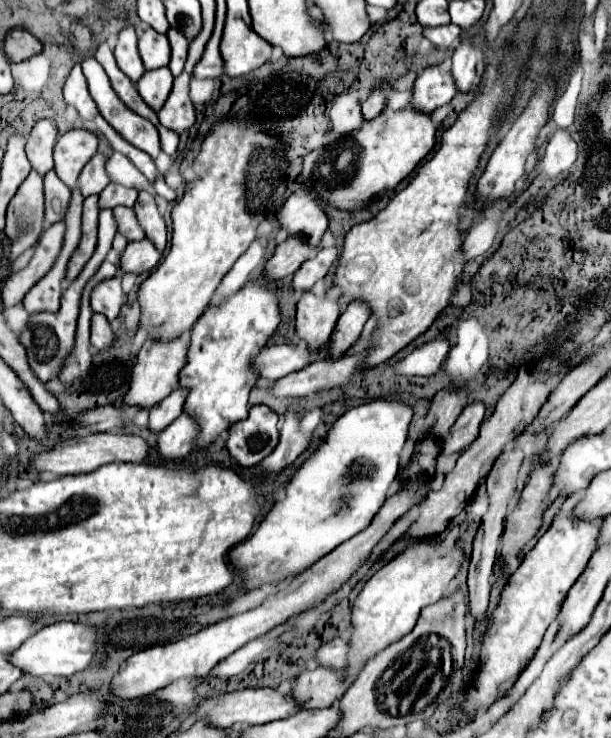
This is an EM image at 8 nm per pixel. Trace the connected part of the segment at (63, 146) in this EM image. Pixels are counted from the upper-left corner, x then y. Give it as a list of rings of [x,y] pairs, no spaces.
[[[86,129],[66,131],[54,145],[54,171],[72,189],[82,167],[96,155],[98,137]]]

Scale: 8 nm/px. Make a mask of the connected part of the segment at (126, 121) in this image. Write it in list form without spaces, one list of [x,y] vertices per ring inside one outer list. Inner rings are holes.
[[[94,57],[86,59],[86,61],[82,63],[82,69],[84,69],[86,81],[88,81],[90,95],[92,95],[92,99],[96,101],[96,105],[98,105],[102,117],[104,117],[104,119],[106,119],[106,121],[108,121],[108,123],[110,123],[110,125],[112,125],[124,139],[128,139],[128,143],[132,143],[134,147],[146,151],[152,159],[156,159],[158,153],[160,153],[160,139],[158,139],[156,127],[154,127],[148,119],[144,119],[144,117],[140,117],[140,115],[132,113],[132,111],[122,103],[112,87],[108,85],[108,75],[104,73],[104,69],[100,69],[100,63],[98,63]]]

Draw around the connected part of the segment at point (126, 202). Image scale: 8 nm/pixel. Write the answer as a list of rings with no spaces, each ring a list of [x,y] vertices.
[[[110,183],[102,193],[100,193],[100,209],[114,209],[116,205],[124,205],[124,207],[132,207],[134,201],[138,197],[136,189],[128,189],[116,183]]]

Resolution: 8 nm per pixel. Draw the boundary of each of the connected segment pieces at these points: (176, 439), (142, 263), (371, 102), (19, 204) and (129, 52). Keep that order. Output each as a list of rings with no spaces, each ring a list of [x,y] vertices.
[[[260,283],[244,285],[226,303],[210,307],[196,321],[188,347],[188,365],[184,365],[178,377],[180,387],[188,389],[184,413],[158,435],[160,457],[182,459],[190,453],[194,441],[196,451],[208,449],[208,445],[220,435],[226,439],[232,423],[242,421],[248,415],[248,393],[256,379],[256,373],[250,367],[250,359],[266,345],[268,337],[276,331],[278,323],[278,299],[268,287]]]
[[[134,241],[126,245],[126,251],[120,259],[120,271],[122,273],[146,273],[152,271],[158,261],[160,261],[160,253],[156,251],[156,247],[148,241]]]
[[[378,87],[362,105],[362,113],[364,113],[364,119],[374,119],[380,111],[384,109],[384,93],[382,89]]]
[[[36,171],[22,181],[20,189],[12,197],[6,215],[4,233],[12,241],[8,261],[14,261],[28,247],[32,247],[42,233],[44,219],[44,193],[42,193],[42,177]]]
[[[126,27],[120,31],[120,37],[118,37],[118,43],[114,49],[114,57],[116,57],[118,67],[132,79],[132,83],[136,83],[144,75],[146,69],[138,55],[134,27]]]

